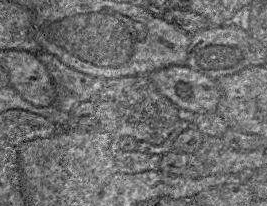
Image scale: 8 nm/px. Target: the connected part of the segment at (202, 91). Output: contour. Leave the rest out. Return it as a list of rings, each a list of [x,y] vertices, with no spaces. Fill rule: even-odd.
[[[172,65],[148,74],[158,91],[183,111],[215,112],[220,90],[215,79],[187,65]]]

